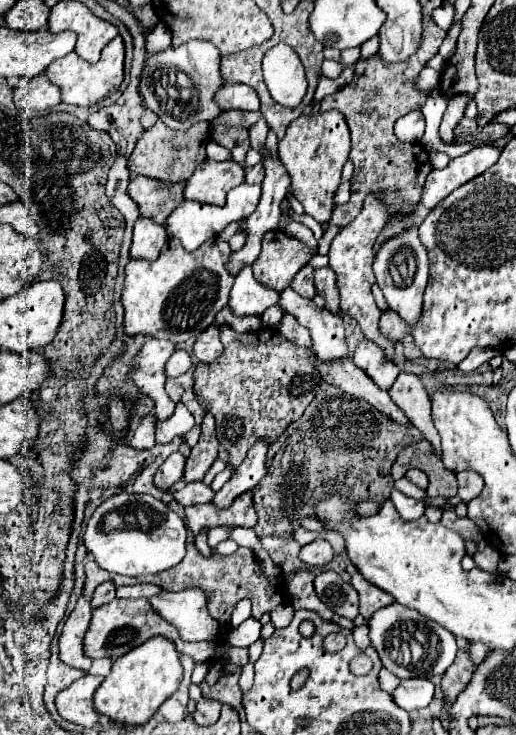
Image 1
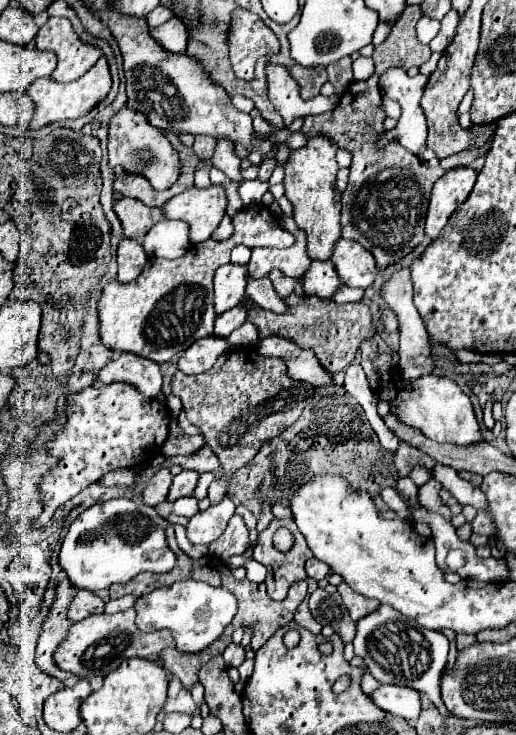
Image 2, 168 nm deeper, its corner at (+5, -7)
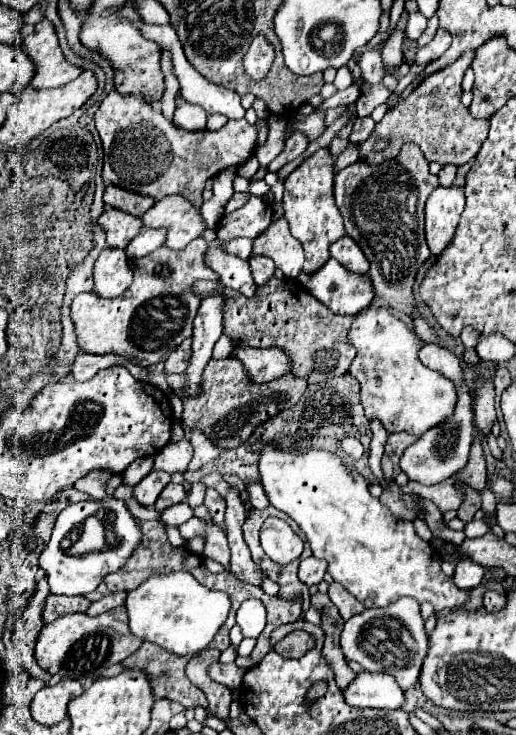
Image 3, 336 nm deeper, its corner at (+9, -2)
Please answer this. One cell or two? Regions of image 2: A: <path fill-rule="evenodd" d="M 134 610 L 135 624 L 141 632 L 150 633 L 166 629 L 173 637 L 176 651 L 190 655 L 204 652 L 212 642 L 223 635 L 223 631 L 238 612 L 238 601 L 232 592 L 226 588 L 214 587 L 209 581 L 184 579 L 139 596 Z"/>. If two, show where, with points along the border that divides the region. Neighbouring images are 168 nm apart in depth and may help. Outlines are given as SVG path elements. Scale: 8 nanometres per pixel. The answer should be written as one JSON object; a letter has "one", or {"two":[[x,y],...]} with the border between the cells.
{"A":"one"}

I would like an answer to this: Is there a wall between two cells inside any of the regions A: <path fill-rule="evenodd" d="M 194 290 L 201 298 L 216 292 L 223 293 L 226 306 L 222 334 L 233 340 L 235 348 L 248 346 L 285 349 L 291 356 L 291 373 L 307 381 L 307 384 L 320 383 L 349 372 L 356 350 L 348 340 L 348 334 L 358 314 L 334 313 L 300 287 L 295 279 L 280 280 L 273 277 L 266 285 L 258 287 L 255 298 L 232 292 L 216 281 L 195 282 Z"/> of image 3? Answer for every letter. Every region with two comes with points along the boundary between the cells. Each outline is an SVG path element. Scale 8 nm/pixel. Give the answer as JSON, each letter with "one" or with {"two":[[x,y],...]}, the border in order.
{"A":"one"}

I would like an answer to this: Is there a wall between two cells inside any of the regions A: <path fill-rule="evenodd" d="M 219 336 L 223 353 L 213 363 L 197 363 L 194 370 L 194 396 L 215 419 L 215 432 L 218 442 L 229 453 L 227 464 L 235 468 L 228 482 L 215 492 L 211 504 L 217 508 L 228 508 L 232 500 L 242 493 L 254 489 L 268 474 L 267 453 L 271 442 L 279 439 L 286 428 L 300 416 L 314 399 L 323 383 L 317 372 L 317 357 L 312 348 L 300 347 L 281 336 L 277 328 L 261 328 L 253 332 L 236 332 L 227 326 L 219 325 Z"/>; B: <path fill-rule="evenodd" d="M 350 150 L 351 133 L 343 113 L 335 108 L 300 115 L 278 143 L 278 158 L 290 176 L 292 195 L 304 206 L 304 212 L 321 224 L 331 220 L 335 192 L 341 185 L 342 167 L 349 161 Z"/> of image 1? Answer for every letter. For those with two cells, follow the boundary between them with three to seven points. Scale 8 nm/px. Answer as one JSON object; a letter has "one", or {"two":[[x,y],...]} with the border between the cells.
{"A":{"two":[[270,442],[261,436],[247,450],[245,456],[235,468]]},"B":"one"}

